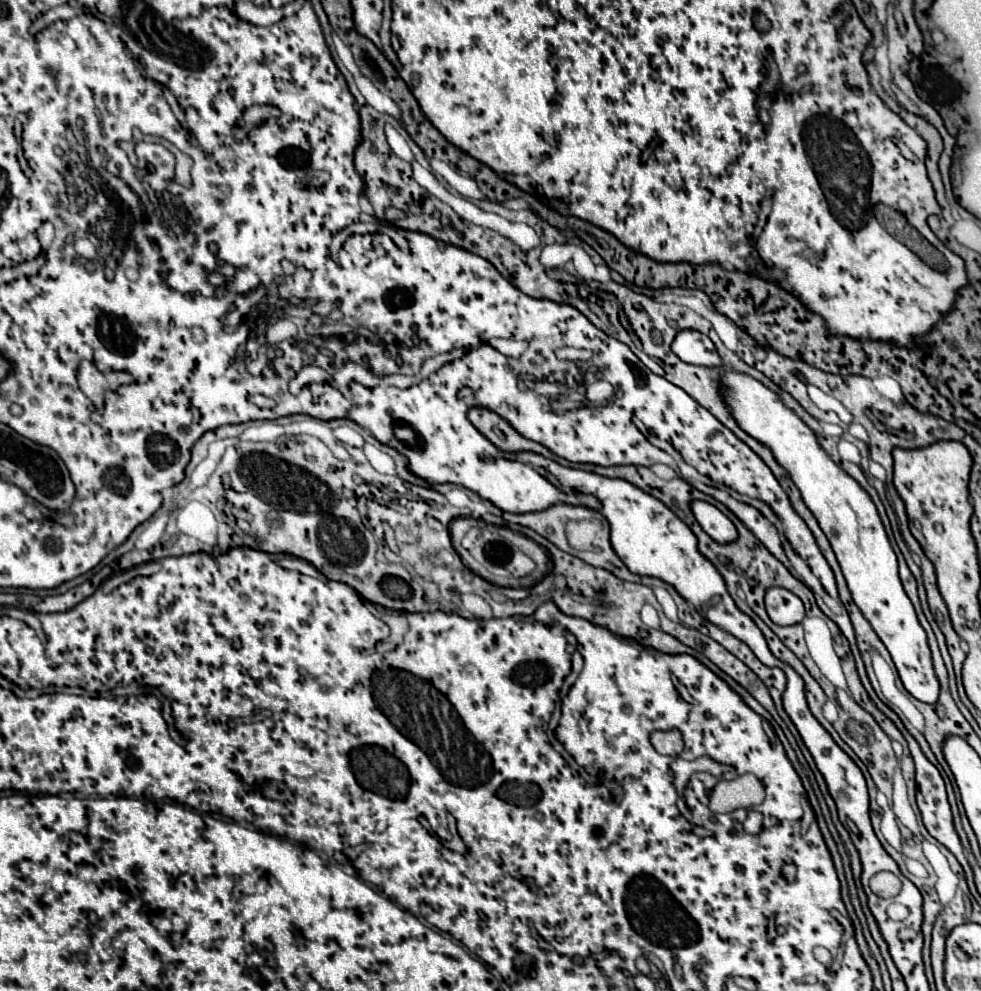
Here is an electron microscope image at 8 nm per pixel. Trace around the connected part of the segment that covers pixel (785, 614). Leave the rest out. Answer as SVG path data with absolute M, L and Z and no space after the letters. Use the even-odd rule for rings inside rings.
M770 587L770 591L766 591L766 611L776 625L794 625L805 616L800 598L782 587Z

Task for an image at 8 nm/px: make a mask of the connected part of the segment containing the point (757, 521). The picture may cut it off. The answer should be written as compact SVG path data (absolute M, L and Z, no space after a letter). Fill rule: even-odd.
M710 487L710 495L716 497L720 503L724 503L730 511L734 511L742 519L742 523L762 541L762 545L766 545L778 559L782 559L784 563L788 563L788 559L784 555L784 549L782 549L782 541L780 541L778 529L758 509L754 509L748 503L740 503L736 499L732 499L726 489Z

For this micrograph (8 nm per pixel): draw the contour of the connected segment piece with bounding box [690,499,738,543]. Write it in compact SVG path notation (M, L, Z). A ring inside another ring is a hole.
M694 499L690 503L692 507L692 513L696 517L696 521L702 525L702 529L718 543L730 543L738 537L736 533L736 527L734 523L712 503L708 501L700 501L700 499Z

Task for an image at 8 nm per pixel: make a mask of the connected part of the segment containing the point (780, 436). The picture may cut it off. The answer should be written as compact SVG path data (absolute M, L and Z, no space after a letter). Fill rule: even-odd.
M734 371L724 373L724 385L726 403L732 407L738 425L772 449L778 463L788 469L792 481L800 489L804 503L816 515L840 561L854 603L888 647L906 691L922 701L938 701L940 683L934 675L928 637L902 587L896 553L870 495L826 455L818 445L814 431L810 431L810 427L802 423L802 419L798 419L774 391L750 375Z

